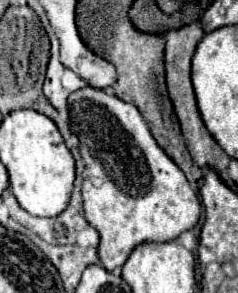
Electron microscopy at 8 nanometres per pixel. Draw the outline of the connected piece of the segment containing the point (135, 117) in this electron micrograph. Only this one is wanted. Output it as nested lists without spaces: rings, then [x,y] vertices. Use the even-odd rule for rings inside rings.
[[[86,86],[70,94],[68,108],[70,128],[80,138],[80,152],[86,164],[82,174],[84,212],[88,224],[100,232],[98,256],[106,270],[112,272],[114,268],[124,266],[130,252],[144,242],[170,242],[196,226],[200,218],[200,200],[196,192],[190,188],[184,172],[156,144],[148,124],[134,104],[128,104],[104,90]]]

